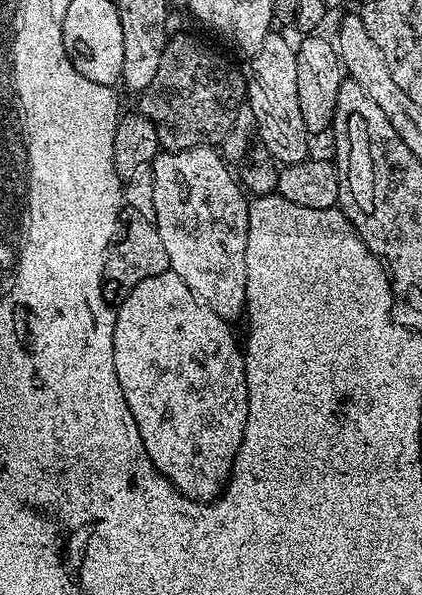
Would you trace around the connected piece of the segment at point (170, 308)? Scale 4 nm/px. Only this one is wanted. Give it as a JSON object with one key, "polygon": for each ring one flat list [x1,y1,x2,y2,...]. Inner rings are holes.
{"polygon":[[167,270,161,276,149,276,125,296,123,302,118,303,115,310,115,331,113,332,113,364,117,372,117,380,121,384,121,392,125,392,125,404,129,404,129,412,133,412,133,420,137,420,137,432,141,432,141,444,145,444,145,452,149,460,171,481,175,489,182,492,186,498,194,502,214,502,223,492,227,480,231,476,231,469,235,463,237,452,245,436,245,420,247,419,247,377,243,363,244,351,241,342,235,339,232,327,213,308,209,308,195,295,173,271]]}

